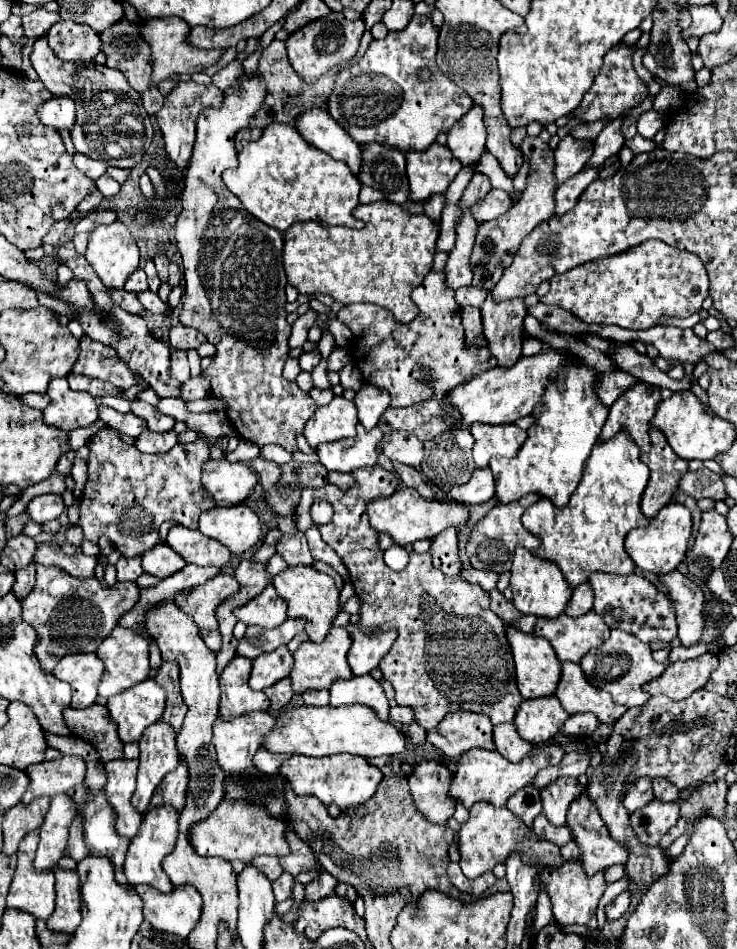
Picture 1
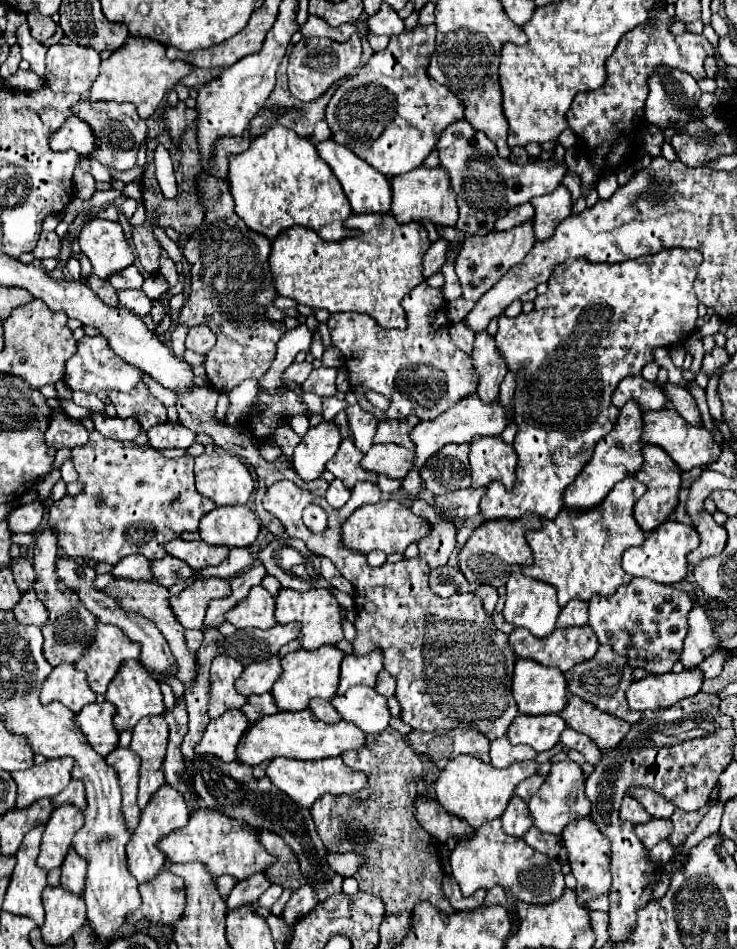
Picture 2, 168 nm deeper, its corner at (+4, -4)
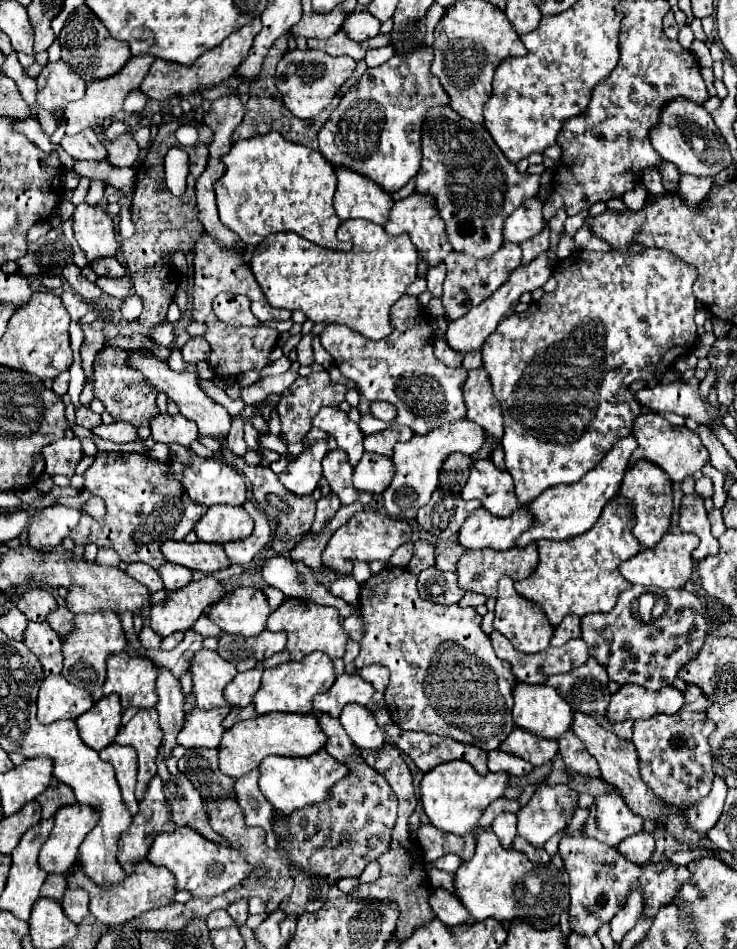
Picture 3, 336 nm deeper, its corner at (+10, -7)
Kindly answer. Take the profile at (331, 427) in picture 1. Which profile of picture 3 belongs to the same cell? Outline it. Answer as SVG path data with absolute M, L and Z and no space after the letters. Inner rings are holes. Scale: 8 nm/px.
M317 439L301 455L297 455L287 469L279 475L279 481L293 493L313 493L321 479L321 459L327 453L327 441Z

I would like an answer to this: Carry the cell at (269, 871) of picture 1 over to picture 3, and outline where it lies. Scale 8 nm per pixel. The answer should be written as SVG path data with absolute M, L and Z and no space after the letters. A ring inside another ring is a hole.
M237 899L235 903L231 903L229 907L227 907L227 911L229 911L229 915L233 917L233 919L237 919L239 921L239 925L243 925L245 923L245 919L247 919L247 899Z

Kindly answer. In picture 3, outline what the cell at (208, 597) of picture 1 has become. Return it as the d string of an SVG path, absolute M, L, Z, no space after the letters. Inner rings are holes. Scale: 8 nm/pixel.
M213 575L191 581L187 587L171 591L165 601L151 607L151 629L161 637L185 631L195 625L207 607L219 603L223 597L225 589Z

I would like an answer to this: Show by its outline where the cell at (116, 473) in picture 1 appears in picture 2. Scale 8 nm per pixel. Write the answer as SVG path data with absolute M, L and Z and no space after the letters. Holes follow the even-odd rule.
M93 430L83 448L73 448L73 464L79 472L79 480L85 484L83 494L63 496L59 502L49 506L49 524L55 528L59 546L69 558L117 564L129 554L143 554L149 560L161 560L167 554L165 542L179 538L181 532L197 532L199 520L215 508L211 500L195 490L191 456L169 460L151 446L137 446L135 442L123 444ZM99 498L103 498L103 506L97 504Z

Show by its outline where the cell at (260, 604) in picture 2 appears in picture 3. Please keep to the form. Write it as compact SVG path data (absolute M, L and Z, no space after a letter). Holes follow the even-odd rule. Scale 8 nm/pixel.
M239 587L227 593L219 603L209 607L207 617L215 625L219 625L223 633L253 637L265 629L269 613L271 607L261 589Z

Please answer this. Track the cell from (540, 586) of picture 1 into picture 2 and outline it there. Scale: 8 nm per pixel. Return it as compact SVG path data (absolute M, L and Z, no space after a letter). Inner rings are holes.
M513 570L505 588L507 588L507 594L505 594L503 616L509 624L527 628L537 638L545 638L555 630L555 622L557 622L561 608L557 604L555 588L551 588L551 584L539 584L539 580L531 580L523 576L521 570Z

